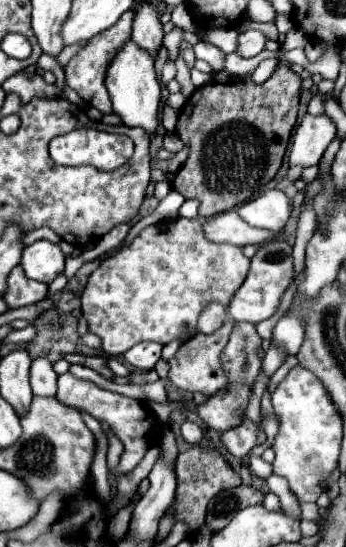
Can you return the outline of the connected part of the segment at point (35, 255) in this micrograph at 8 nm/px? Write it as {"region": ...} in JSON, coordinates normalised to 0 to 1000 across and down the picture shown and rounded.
{"region":[[[101,441],[66,455],[61,488],[78,510],[147,517],[188,492],[188,466],[171,448],[142,441]]]}

